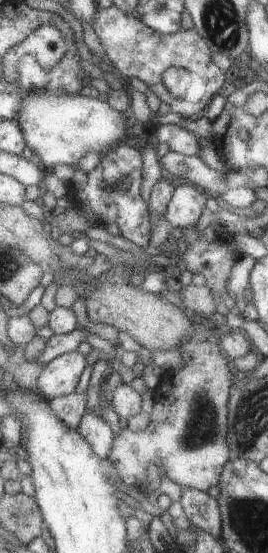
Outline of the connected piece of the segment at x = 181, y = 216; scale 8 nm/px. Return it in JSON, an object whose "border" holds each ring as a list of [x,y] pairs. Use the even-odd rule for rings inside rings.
{"border":[[[187,183],[173,190],[163,217],[173,228],[193,226],[206,206],[207,195],[200,188]]]}

